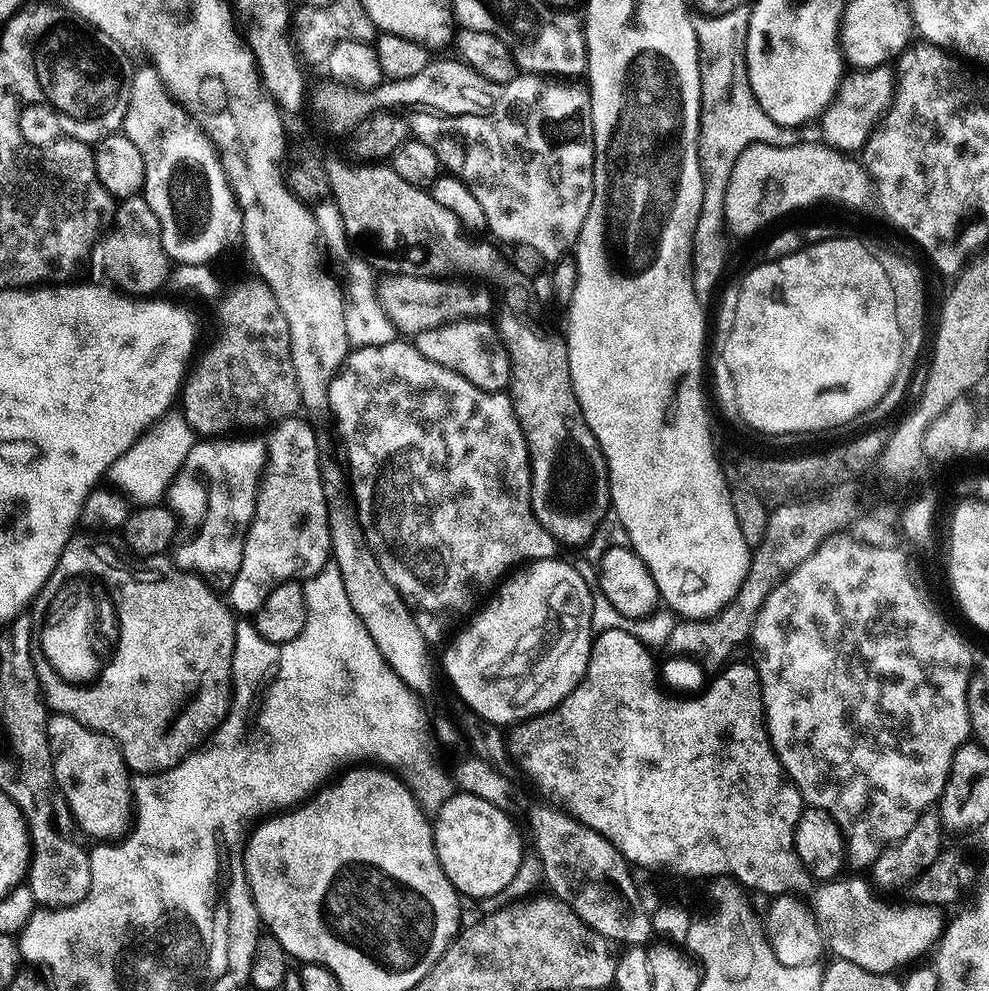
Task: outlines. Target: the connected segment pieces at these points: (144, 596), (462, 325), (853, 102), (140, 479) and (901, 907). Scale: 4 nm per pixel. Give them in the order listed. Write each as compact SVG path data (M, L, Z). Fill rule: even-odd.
M81 534L73 535L71 540L68 540L66 542L66 546L62 550L62 554L58 558L58 562L54 566L54 570L50 574L50 578L48 581L42 586L42 590L38 595L36 595L35 601L34 601L34 608L37 608L37 610L40 612L40 620L39 616L32 634L32 657L34 658L34 670L38 674L38 682L40 683L40 690L44 694L44 702L45 705L53 713L59 714L61 716L72 716L75 718L77 722L79 722L82 726L86 726L89 730L92 732L102 732L104 735L109 736L111 740L120 747L120 753L122 754L122 758L124 759L125 764L128 765L129 769L133 773L136 774L151 774L154 772L164 772L167 768L173 768L174 765L177 764L179 760L183 760L185 756L188 755L189 752L193 751L207 737L209 734L215 732L216 728L219 726L221 722L224 721L224 716L226 713L228 713L228 705L230 703L230 681L232 679L232 655L234 654L234 642L236 641L236 626L237 621L234 619L234 613L229 607L227 603L223 599L220 600L217 595L217 593L202 579L201 576L196 576L192 572L185 572L175 566L173 566L171 563L168 564L160 564L164 562L156 562L153 564L156 564L151 568L151 563L148 562L133 562L123 551L116 552L116 548L112 544L107 544L105 537L100 534L84 534L88 536L80 536ZM110 620L120 620L121 621L121 638L120 638L120 647L119 647L119 655L116 655L116 658L111 661L110 667L107 669L107 672L104 674L104 680L100 680L100 684L96 684L96 688L68 688L68 684L60 684L60 680L56 680L56 676L52 676L52 672L48 672L48 666L40 660L39 653L40 652L110 652Z
M481 319L455 320L437 328L422 330L415 336L414 343L416 349L423 356L430 358L430 362L438 362L438 366L446 366L450 370L462 374L462 378L466 378L466 382L470 382L487 392L504 392L508 387L508 381L512 379L508 351L501 346L500 338L495 327L491 323L483 322Z
M881 66L849 71L840 81L840 89L836 92L836 97L828 103L819 118L818 127L824 135L821 136L823 143L845 154L859 153L892 104L893 91L894 72L891 67Z
M169 411L168 415L157 420L140 439L135 440L111 466L106 473L111 487L123 494L133 505L147 506L161 503L169 495L172 481L176 479L182 462L186 462L186 454L190 454L198 437L186 418L179 411Z
M867 879L820 882L812 892L810 911L820 928L821 937L833 957L854 962L862 970L895 973L898 964L916 959L931 949L942 935L939 907L930 904L883 904L872 897L874 888Z

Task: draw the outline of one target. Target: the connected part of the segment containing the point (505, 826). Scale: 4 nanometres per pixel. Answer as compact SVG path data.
M461 791L449 795L448 801L436 809L432 841L446 878L461 897L496 896L515 878L524 848L520 845L520 832L508 815L505 809Z

